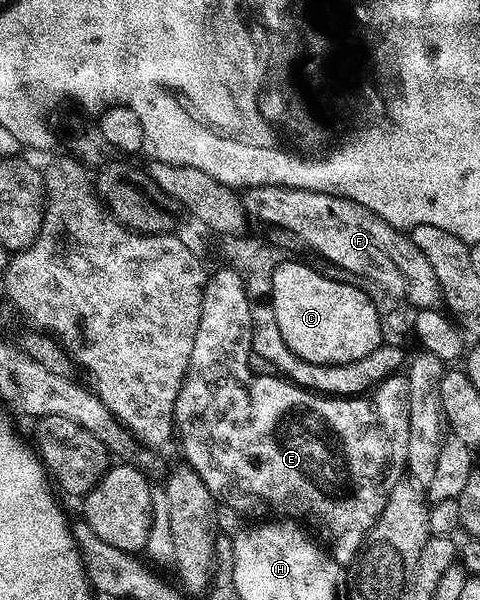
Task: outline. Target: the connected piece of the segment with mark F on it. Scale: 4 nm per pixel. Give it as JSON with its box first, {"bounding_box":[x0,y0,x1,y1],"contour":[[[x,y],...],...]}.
{"bounding_box":[239,186,442,310],"contour":[[[246,186],[240,191],[239,197],[241,199],[241,207],[245,210],[246,215],[250,219],[258,218],[261,222],[266,222],[266,227],[278,226],[279,228],[287,228],[288,231],[295,232],[296,235],[300,235],[300,239],[303,240],[304,244],[308,246],[310,251],[317,254],[322,254],[329,262],[334,262],[337,266],[342,266],[349,274],[361,274],[365,273],[364,276],[368,281],[379,284],[387,292],[391,292],[391,296],[395,296],[399,300],[403,300],[407,304],[417,307],[418,310],[432,310],[442,301],[441,290],[436,282],[435,272],[432,271],[431,264],[428,263],[427,258],[423,253],[410,241],[408,237],[402,231],[398,230],[397,227],[387,224],[381,218],[375,216],[369,210],[364,210],[361,206],[357,206],[356,203],[351,199],[340,198],[335,195],[320,194],[315,191],[305,191],[299,188],[287,188],[286,186]]]}

